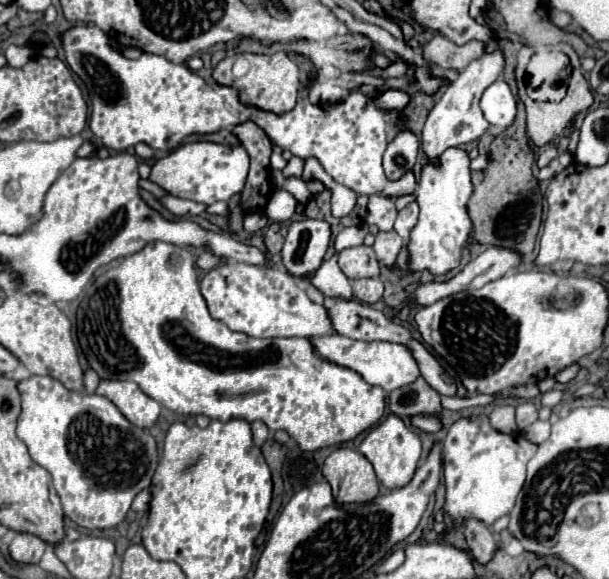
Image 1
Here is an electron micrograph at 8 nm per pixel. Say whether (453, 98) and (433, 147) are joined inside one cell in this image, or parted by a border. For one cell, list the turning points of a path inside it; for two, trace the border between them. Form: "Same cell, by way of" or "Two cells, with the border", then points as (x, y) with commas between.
Same cell, by way of (463, 110), (441, 144), (433, 148)

